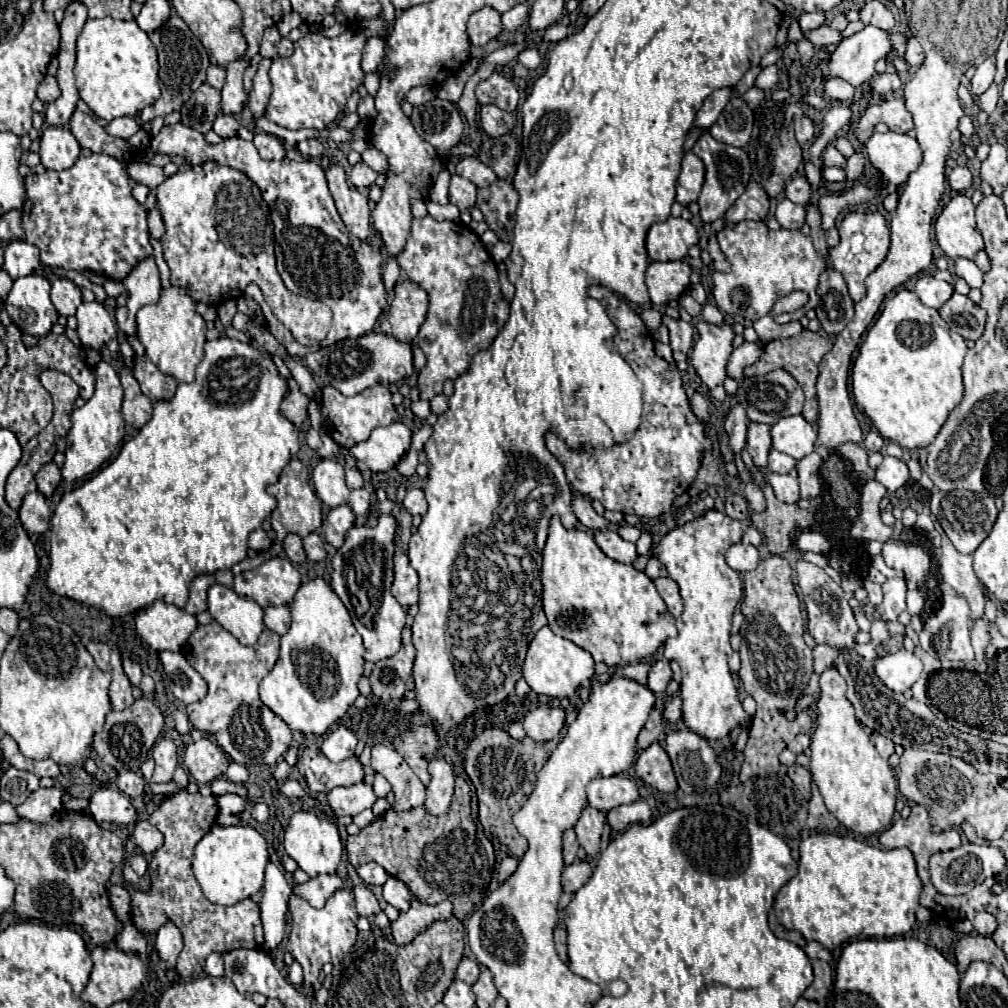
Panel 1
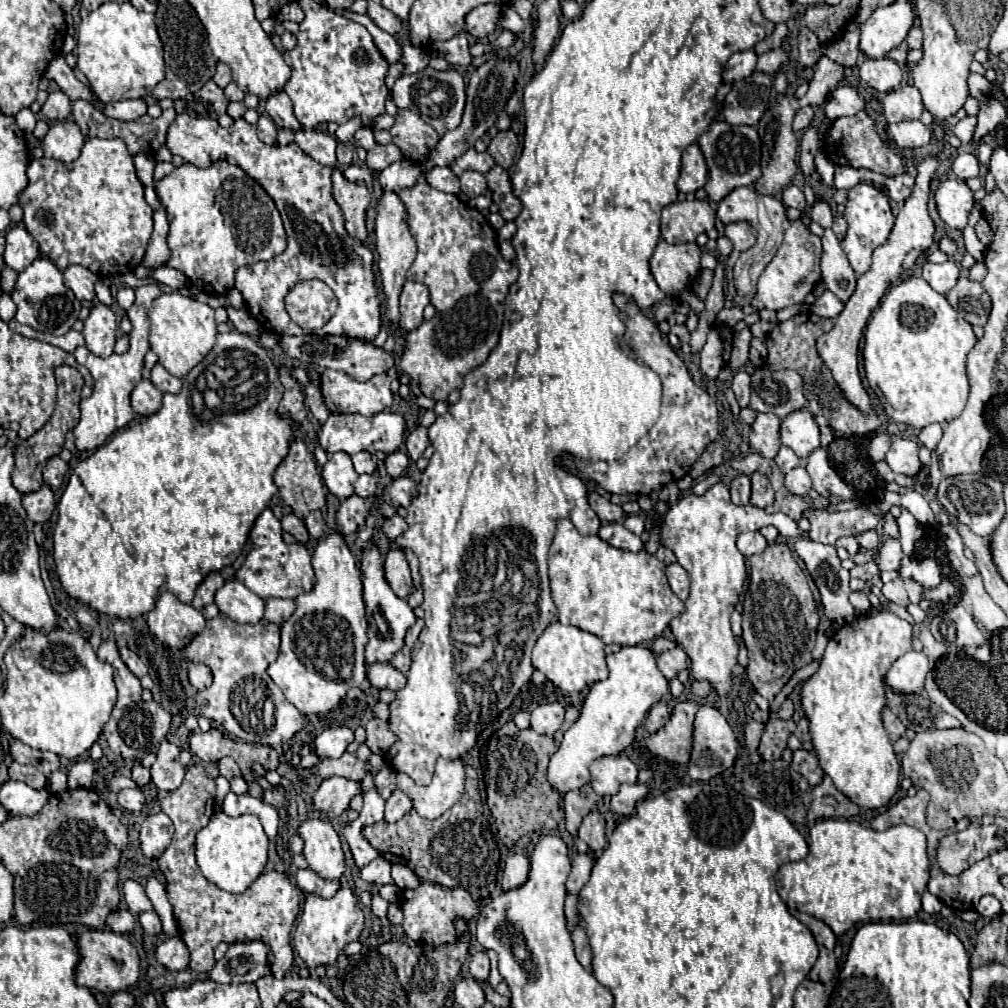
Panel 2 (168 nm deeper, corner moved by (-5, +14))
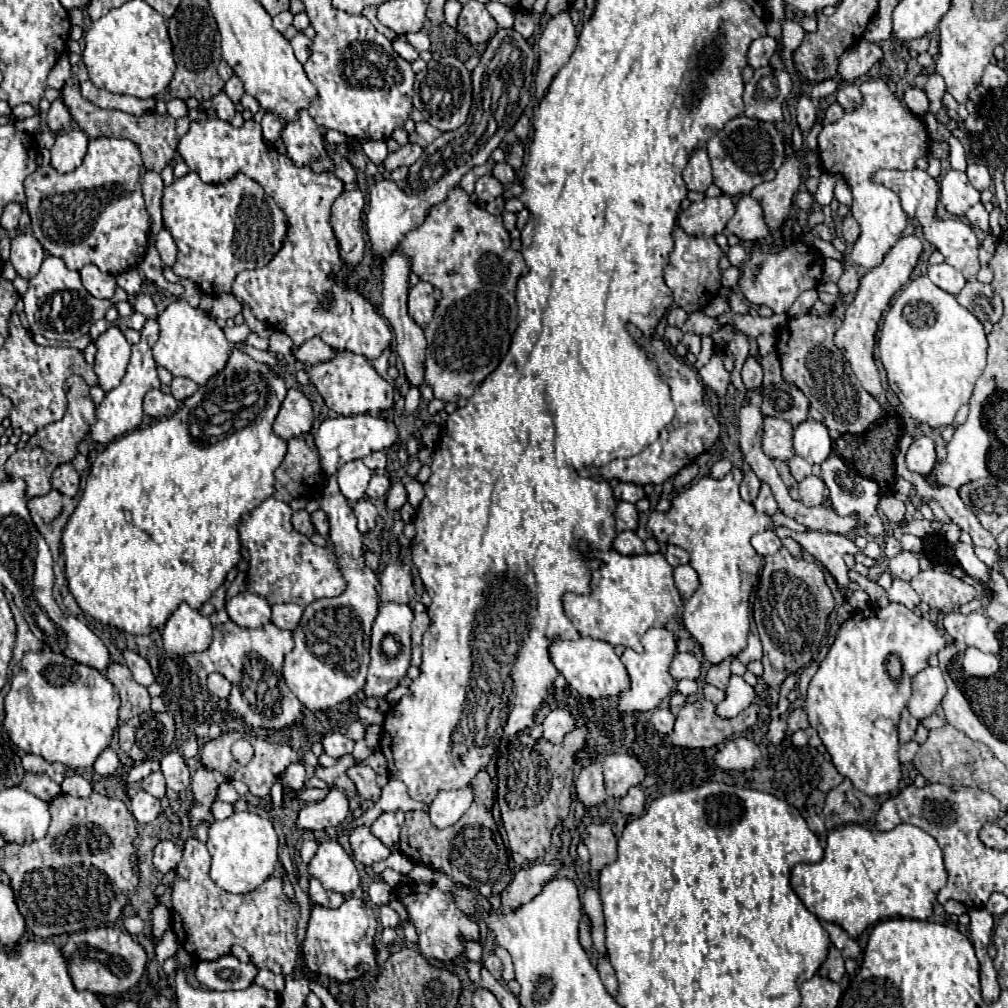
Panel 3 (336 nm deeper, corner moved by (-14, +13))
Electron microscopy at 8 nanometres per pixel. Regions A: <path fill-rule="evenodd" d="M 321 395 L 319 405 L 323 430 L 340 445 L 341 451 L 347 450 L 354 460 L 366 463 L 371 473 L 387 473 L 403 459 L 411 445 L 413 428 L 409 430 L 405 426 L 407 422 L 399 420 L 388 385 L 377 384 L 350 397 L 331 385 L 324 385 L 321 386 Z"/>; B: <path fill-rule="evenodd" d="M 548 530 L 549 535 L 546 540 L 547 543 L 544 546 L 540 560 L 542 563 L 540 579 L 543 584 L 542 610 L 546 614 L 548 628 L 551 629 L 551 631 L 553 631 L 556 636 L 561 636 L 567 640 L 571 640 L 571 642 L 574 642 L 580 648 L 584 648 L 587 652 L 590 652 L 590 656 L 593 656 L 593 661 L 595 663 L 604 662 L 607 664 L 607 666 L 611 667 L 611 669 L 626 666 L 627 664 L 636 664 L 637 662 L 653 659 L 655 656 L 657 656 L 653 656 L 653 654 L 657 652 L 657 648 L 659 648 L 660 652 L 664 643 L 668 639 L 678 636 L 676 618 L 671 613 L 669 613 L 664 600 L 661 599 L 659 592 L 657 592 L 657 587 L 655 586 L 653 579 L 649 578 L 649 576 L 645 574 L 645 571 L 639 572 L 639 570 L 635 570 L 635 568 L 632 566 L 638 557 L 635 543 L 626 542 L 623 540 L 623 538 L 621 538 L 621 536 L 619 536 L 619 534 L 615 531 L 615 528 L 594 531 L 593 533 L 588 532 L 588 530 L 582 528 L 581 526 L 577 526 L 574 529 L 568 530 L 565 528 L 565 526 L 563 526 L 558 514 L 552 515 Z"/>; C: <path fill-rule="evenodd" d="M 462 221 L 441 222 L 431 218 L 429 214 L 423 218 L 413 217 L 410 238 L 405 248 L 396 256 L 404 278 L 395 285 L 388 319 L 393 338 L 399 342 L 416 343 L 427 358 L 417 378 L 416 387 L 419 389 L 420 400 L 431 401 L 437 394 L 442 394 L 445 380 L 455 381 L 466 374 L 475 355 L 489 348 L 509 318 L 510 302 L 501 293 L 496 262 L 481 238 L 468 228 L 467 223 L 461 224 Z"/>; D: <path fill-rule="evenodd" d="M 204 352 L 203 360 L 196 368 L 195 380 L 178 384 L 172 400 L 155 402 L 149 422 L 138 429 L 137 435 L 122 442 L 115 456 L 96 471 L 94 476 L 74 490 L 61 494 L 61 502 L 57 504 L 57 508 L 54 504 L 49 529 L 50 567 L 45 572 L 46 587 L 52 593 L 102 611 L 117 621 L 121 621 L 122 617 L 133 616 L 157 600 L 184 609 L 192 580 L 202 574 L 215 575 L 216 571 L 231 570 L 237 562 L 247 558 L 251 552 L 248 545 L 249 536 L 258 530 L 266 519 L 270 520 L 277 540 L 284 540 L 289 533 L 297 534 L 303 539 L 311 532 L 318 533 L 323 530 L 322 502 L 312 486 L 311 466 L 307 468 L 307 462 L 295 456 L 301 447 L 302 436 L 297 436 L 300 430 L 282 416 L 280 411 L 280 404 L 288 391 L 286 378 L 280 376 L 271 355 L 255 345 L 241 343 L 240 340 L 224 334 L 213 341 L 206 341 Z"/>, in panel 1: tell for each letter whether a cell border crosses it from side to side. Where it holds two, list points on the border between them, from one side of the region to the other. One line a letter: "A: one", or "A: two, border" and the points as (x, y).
A: two, border (398, 420), (376, 427), (362, 441), (353, 443), (349, 447), (340, 447)
B: two, border (592, 533), (594, 542), (605, 554), (612, 559), (631, 565)
C: two, border (404, 278), (414, 281), (426, 293), (428, 300), (427, 313), (413, 338), (414, 342)
D: two, border (294, 455), (282, 468), (278, 478), (266, 489), (277, 503), (269, 514), (269, 519)

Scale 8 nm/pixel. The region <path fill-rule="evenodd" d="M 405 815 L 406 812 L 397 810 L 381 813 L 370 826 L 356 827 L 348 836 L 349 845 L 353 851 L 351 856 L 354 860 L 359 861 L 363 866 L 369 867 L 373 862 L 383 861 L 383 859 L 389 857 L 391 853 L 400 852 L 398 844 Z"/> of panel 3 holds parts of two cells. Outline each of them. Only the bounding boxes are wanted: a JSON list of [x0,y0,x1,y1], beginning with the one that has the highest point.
[[369,811,406,853],[348,826,391,867]]

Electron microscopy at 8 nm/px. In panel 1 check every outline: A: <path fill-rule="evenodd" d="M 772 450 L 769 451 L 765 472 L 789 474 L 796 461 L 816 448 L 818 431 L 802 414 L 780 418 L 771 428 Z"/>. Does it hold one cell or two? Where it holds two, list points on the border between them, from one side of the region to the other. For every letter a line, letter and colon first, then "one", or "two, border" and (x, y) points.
A: two, border (772, 449), (787, 453), (796, 460)

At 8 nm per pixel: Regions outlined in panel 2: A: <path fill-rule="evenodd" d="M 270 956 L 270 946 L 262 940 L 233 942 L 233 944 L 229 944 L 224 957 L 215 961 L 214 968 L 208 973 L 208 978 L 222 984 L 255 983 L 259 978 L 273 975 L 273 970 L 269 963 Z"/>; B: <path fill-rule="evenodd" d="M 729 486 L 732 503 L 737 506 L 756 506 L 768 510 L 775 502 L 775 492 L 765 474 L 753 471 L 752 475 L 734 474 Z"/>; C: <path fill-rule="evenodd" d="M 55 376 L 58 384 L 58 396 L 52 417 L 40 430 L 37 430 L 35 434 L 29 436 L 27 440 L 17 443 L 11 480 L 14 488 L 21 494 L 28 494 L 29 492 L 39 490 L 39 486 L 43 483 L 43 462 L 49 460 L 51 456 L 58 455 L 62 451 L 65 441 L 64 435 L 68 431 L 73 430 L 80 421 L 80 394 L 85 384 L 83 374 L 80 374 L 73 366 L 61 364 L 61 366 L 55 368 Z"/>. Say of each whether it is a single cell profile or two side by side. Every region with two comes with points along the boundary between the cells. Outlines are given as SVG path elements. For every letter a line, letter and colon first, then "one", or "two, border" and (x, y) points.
A: one
B: two, border (749, 475), (750, 490), (750, 504)
C: one

